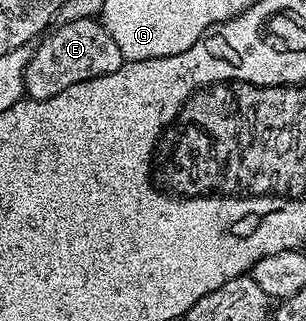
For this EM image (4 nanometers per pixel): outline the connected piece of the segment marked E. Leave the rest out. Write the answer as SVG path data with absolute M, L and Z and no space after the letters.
M80 18L59 23L37 41L36 47L31 51L24 74L25 95L32 100L52 98L68 90L68 86L76 86L85 80L115 72L124 63L116 42L112 42L108 30L98 18Z

